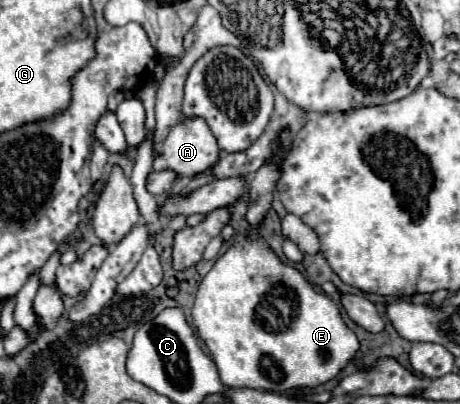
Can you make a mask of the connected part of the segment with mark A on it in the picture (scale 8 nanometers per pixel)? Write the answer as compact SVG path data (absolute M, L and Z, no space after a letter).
M187 118L187 120L181 120L179 124L175 124L175 128L171 128L171 132L163 144L163 150L155 156L153 170L157 170L157 172L173 170L179 178L195 178L197 174L215 166L219 162L219 154L221 154L221 150L217 146L215 136L209 130L209 126L201 118Z

